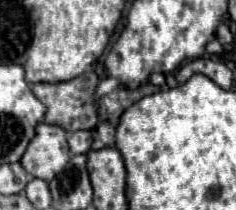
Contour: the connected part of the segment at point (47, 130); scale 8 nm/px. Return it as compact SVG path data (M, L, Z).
M41 122L35 128L35 138L29 142L21 164L31 176L51 182L69 162L69 158L71 152L67 144L67 132L61 126Z

